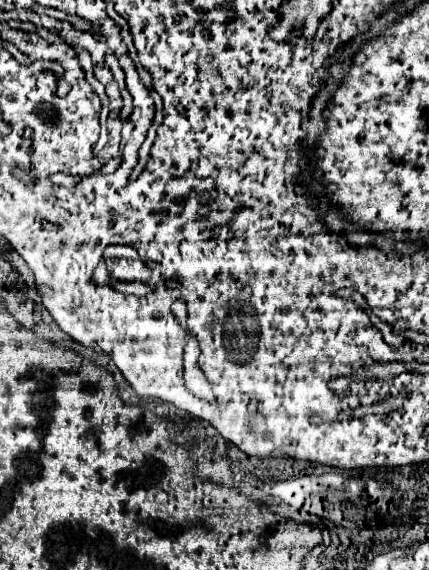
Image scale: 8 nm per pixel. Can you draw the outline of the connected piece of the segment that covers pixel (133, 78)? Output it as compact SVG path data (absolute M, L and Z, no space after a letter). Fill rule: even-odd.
M127 52L121 54L116 53L116 57L118 58L125 74L126 88L134 102L134 94L136 95L136 91L150 91L150 89L140 81L136 66Z

